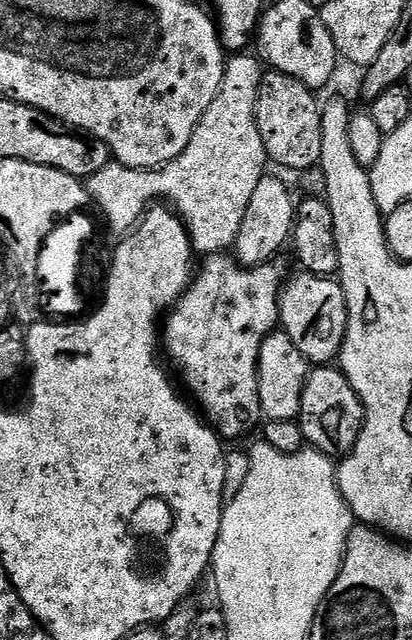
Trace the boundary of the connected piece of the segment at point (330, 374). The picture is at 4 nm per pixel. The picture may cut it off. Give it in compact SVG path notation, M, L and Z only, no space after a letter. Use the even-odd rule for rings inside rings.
M315 367L308 372L297 420L303 432L304 442L310 448L317 449L332 459L342 458L351 452L363 429L363 404L342 369Z

